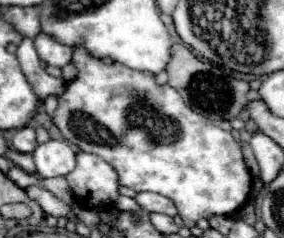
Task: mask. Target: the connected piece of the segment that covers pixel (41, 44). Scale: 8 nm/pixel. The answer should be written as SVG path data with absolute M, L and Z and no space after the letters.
M40 32L36 38L34 38L34 46L36 46L36 52L38 56L50 64L50 66L66 66L70 60L72 60L72 48L66 46L66 44L60 44L56 42L56 38Z

